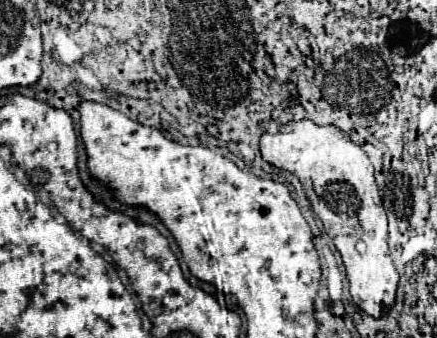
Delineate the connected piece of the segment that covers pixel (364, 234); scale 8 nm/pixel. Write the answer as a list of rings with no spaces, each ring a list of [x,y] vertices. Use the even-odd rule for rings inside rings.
[[[298,120],[298,122],[288,122],[278,128],[278,132],[270,134],[264,132],[260,138],[260,152],[262,158],[276,168],[288,170],[298,176],[298,180],[304,186],[306,198],[312,202],[314,212],[320,216],[324,222],[326,234],[332,238],[334,246],[338,248],[344,266],[346,266],[346,276],[350,282],[350,294],[354,304],[370,314],[372,318],[380,318],[384,312],[388,312],[394,306],[394,296],[396,296],[396,286],[398,286],[398,272],[392,264],[390,252],[388,252],[388,222],[386,222],[386,212],[382,206],[380,190],[374,182],[374,168],[366,156],[366,152],[350,140],[346,132],[342,132],[336,126],[318,126],[312,120]]]

